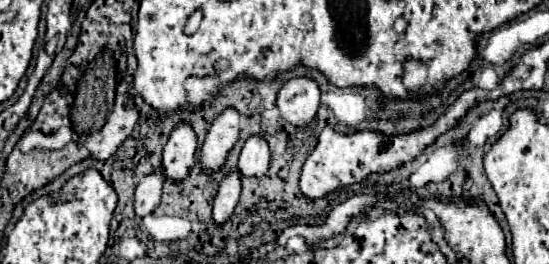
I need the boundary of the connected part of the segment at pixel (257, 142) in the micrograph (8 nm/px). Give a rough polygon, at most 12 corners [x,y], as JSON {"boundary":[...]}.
{"boundary":[[253,135],[239,155],[243,177],[265,177],[269,145]]}

